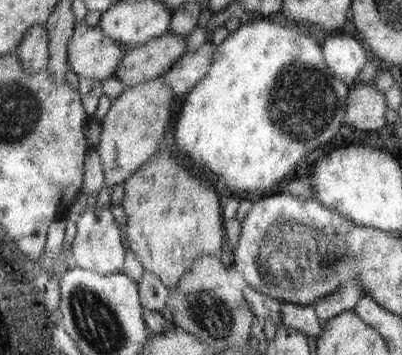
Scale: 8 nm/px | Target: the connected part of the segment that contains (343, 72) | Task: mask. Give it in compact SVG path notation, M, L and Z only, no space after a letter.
M343 34L327 38L322 48L326 64L335 77L349 85L355 85L355 77L358 77L369 61L363 42L355 35L351 37L351 34Z

